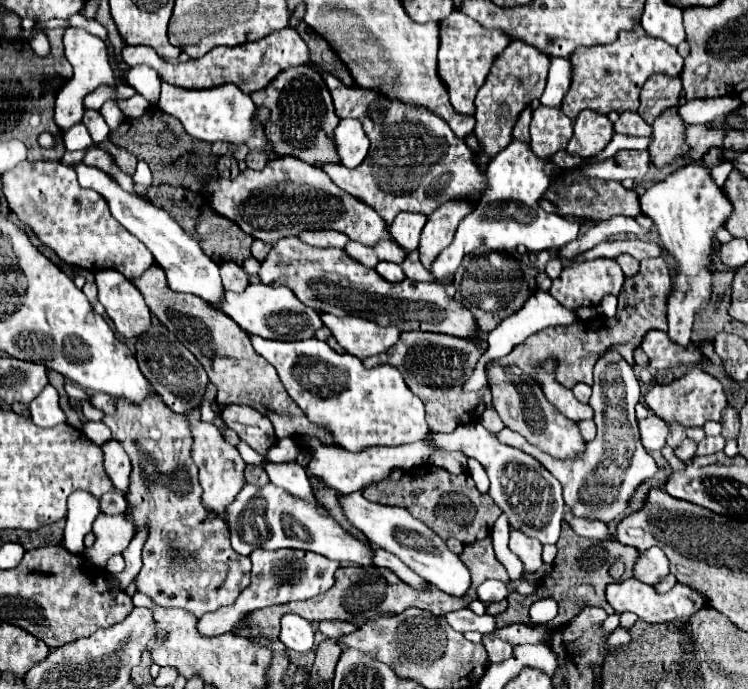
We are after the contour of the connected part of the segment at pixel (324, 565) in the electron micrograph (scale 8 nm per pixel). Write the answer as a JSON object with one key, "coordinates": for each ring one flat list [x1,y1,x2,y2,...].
{"coordinates":[[254,550,250,554,252,560,252,584,238,596,238,600,232,606,224,606,218,612,210,612,198,620,198,632,202,636,218,636,230,632,236,622,258,608,274,606,274,604,286,604,294,600,308,600,314,596,320,596,328,592,334,584,334,572,340,566,334,560,328,560,326,556,306,552,306,550]]}

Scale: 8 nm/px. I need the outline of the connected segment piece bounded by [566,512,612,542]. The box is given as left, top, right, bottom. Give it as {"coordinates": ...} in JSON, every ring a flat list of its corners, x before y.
{"coordinates":[[570,512,566,514,566,522,572,526,572,530,582,536,582,538,590,538,594,542,604,542,604,540,612,540,612,534,608,530,606,524,600,524,598,520,576,520,576,516,570,516]]}

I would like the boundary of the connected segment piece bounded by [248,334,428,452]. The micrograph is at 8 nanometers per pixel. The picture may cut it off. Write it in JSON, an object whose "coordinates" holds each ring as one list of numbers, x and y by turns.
{"coordinates":[[248,334,248,338,254,350,276,368,286,392,306,418,328,430,334,444,356,452,368,446,398,446,426,436,424,404,412,394,396,366,380,364,366,370,360,358,346,352,338,354,318,338,302,342,266,340,256,334]]}

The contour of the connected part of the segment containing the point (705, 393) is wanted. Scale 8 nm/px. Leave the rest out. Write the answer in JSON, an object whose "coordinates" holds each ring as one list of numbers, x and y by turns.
{"coordinates":[[696,366,682,378,672,380,670,384,652,384,652,388,646,394,646,404,662,420,678,422,688,428,688,426,704,426,704,422,708,420,720,422,722,410,728,406,728,396,718,378]]}

